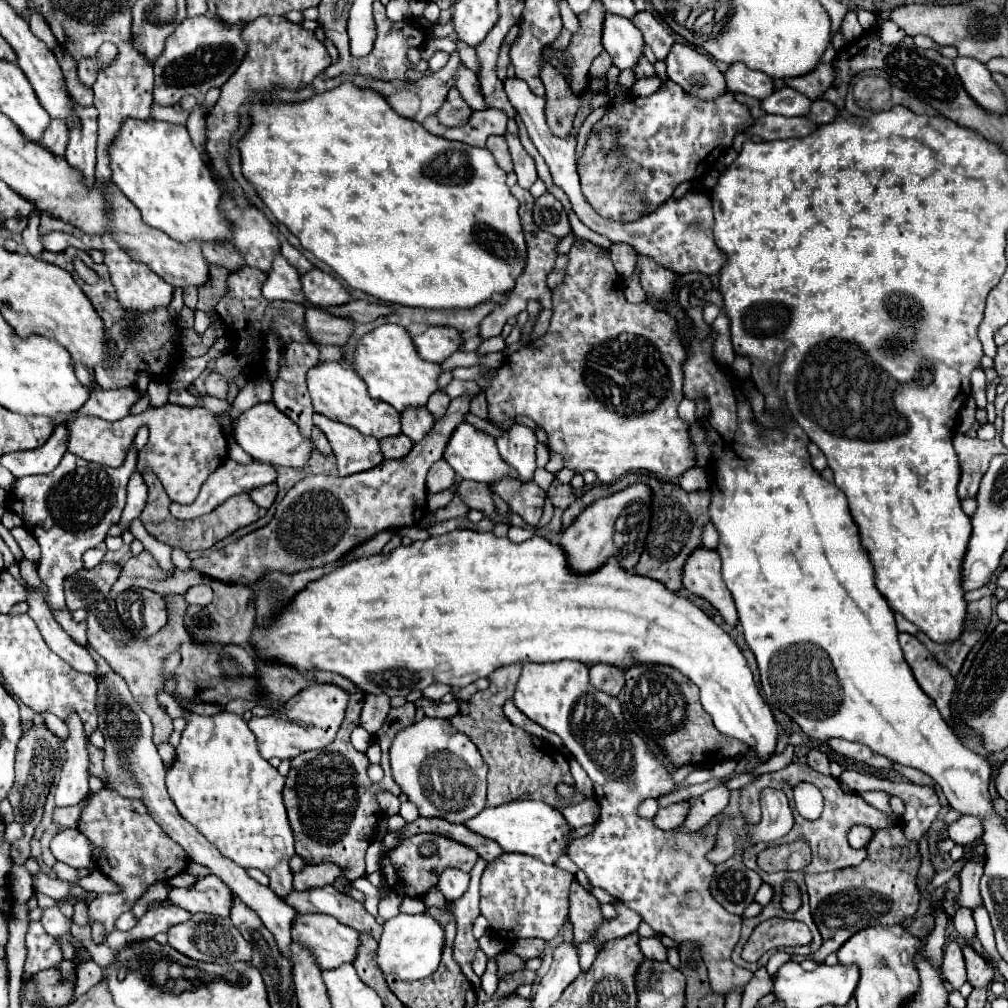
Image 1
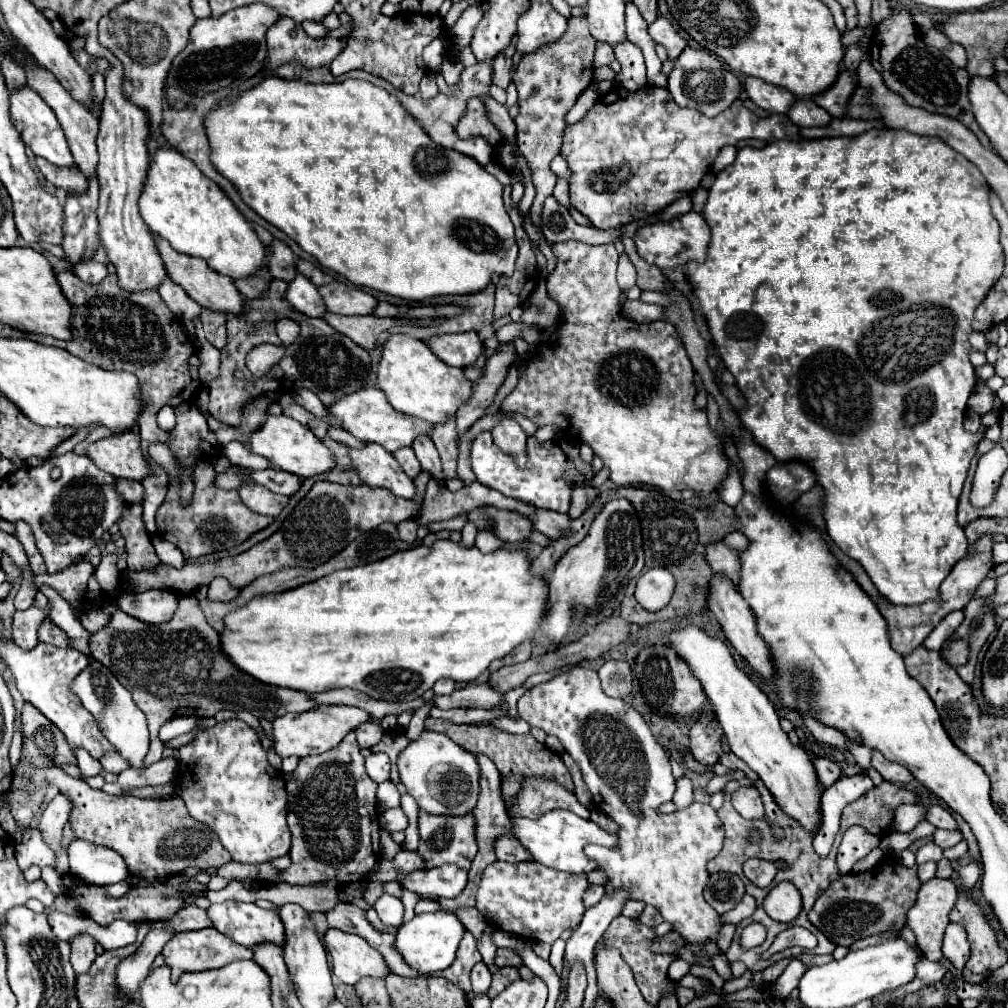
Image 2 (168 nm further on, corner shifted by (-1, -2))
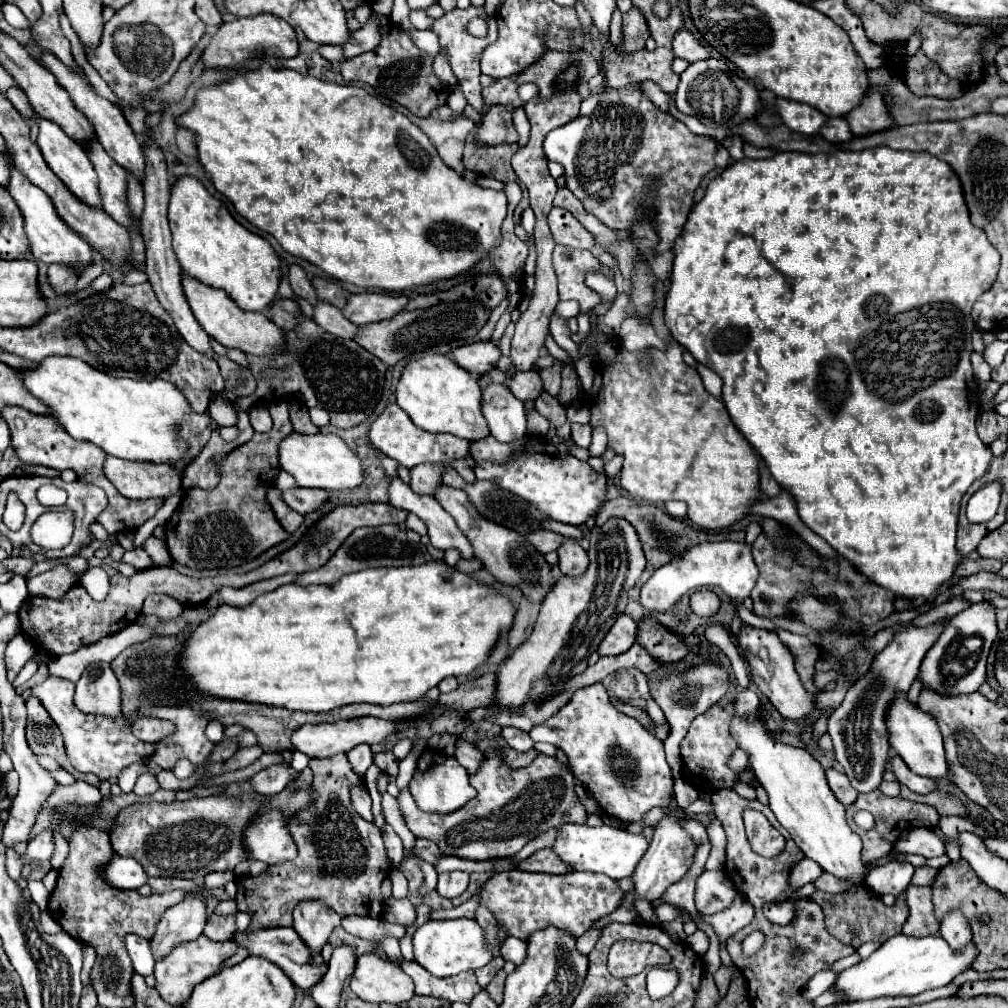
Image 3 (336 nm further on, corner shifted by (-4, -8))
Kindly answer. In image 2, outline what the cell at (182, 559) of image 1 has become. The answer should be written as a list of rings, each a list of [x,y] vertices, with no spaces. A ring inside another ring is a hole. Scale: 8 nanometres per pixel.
[[[152,537],[152,545],[154,545],[156,555],[162,563],[172,565],[172,567],[182,567],[184,565],[184,555],[176,549],[176,545],[170,545],[168,541],[162,541],[160,537]]]

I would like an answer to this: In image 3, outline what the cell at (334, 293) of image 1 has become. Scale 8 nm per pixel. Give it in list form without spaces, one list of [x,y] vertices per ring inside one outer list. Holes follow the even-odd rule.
[[[359,293],[351,295],[343,315],[355,325],[369,325],[383,319],[389,319],[401,313],[407,305],[405,295],[389,295],[389,293]]]

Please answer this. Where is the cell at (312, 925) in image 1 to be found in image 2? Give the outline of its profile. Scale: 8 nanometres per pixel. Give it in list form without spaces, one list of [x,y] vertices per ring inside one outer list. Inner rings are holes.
[[[330,927],[324,933],[324,943],[332,957],[332,973],[346,985],[356,985],[356,981],[366,975],[386,977],[390,973],[382,955],[358,935]]]

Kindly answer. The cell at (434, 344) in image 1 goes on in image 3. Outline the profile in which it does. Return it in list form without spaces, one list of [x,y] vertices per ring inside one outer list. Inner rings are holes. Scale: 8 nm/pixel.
[[[477,341],[451,351],[453,359],[473,375],[485,375],[497,367],[501,351],[491,341]]]

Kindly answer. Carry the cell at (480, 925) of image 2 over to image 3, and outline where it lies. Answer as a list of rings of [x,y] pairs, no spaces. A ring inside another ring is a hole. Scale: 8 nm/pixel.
[[[481,887],[473,893],[473,897],[469,901],[465,901],[459,907],[453,907],[449,911],[445,909],[437,909],[431,913],[433,919],[457,919],[457,917],[475,917],[475,909],[479,907],[479,897],[481,897]]]

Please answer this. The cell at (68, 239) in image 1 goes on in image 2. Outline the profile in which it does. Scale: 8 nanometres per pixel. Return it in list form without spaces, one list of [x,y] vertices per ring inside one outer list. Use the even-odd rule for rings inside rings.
[[[94,259],[74,263],[72,269],[74,269],[74,273],[76,273],[82,281],[86,281],[86,283],[98,283],[98,281],[102,281],[102,279],[108,275],[106,265],[98,263],[98,261],[94,261]]]

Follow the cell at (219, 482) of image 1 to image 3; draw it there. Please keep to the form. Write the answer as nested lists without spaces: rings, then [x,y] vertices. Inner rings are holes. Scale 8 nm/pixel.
[[[293,489],[293,491],[285,491],[285,503],[289,503],[291,509],[295,509],[301,515],[313,513],[317,509],[321,509],[327,501],[329,501],[329,493],[323,489]]]

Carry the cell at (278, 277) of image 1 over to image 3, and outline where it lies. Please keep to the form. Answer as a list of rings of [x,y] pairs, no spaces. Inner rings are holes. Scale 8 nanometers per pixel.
[[[319,301],[315,307],[315,323],[341,339],[355,339],[357,331],[359,331],[359,325],[345,319],[337,307],[333,307],[325,301]]]

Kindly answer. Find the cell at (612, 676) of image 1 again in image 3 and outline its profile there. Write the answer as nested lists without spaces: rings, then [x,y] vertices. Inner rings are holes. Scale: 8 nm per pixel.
[[[635,669],[615,671],[613,675],[603,679],[603,685],[605,685],[609,697],[619,699],[623,703],[637,703],[637,701],[643,701],[645,695],[649,695],[647,677],[641,671],[635,671]],[[637,677],[639,677],[639,691],[635,687]]]

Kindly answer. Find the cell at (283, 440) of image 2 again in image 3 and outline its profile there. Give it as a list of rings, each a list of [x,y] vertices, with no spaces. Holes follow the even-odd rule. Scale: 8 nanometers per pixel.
[[[291,433],[287,439],[281,441],[279,447],[279,463],[281,467],[291,473],[299,487],[313,487],[313,489],[327,489],[327,491],[341,491],[341,489],[355,489],[363,483],[363,463],[347,447],[347,443],[339,435],[301,435]]]

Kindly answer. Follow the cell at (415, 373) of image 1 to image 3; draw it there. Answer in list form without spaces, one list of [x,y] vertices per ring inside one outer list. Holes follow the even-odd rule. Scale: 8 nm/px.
[[[423,355],[411,361],[397,385],[397,405],[411,421],[429,433],[451,433],[469,441],[479,441],[489,435],[489,425],[481,415],[481,387],[475,375],[459,367],[447,355]]]

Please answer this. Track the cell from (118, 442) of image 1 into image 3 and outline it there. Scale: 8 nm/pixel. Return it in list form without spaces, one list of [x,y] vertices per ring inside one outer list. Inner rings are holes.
[[[107,455],[105,459],[105,475],[115,485],[115,489],[127,499],[167,499],[175,495],[181,487],[181,475],[173,467],[157,467],[153,463],[125,463],[125,459],[113,459],[111,455]]]

